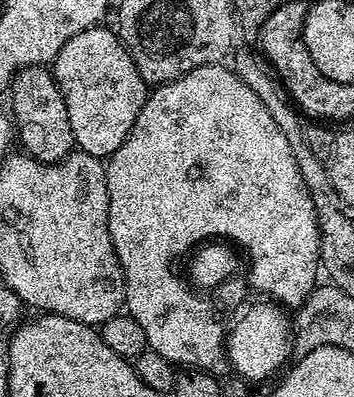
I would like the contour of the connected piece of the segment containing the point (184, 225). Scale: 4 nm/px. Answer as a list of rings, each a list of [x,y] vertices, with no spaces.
[[[210,63],[207,67],[200,69],[192,69],[192,73],[188,73],[184,77],[180,77],[171,83],[163,83],[155,86],[153,90],[147,94],[144,109],[140,109],[140,117],[136,117],[136,125],[130,130],[130,136],[124,141],[124,145],[120,145],[120,149],[116,149],[116,153],[109,156],[106,163],[106,180],[108,181],[108,193],[110,194],[110,208],[108,209],[108,233],[112,237],[112,245],[116,249],[116,257],[122,266],[122,276],[126,282],[126,302],[125,310],[139,323],[140,329],[144,329],[144,337],[149,350],[160,353],[160,357],[164,357],[169,363],[173,363],[182,369],[195,367],[201,371],[209,371],[211,373],[222,373],[222,370],[228,367],[227,360],[227,339],[218,339],[218,323],[214,323],[214,319],[210,319],[210,311],[206,311],[206,303],[202,303],[202,299],[196,297],[195,293],[182,287],[182,283],[175,281],[173,272],[170,271],[170,259],[174,259],[174,255],[178,255],[178,251],[182,251],[182,247],[186,247],[186,243],[190,243],[190,239],[198,239],[198,235],[210,235],[210,231],[222,231],[222,235],[234,235],[234,239],[242,239],[242,243],[246,243],[246,247],[250,247],[250,255],[254,255],[254,279],[274,279],[274,283],[286,283],[286,300],[281,306],[286,309],[297,309],[305,301],[307,297],[314,291],[316,284],[320,279],[320,237],[318,236],[318,218],[316,217],[316,209],[312,205],[312,197],[308,193],[308,185],[304,185],[304,177],[300,177],[300,165],[296,165],[296,157],[292,157],[292,149],[288,145],[288,137],[284,137],[284,133],[280,133],[280,129],[276,125],[276,121],[272,121],[272,113],[268,113],[268,109],[264,109],[264,105],[260,101],[260,97],[256,97],[256,93],[252,93],[252,89],[248,89],[248,85],[244,85],[244,81],[239,75],[235,75],[229,66]]]

